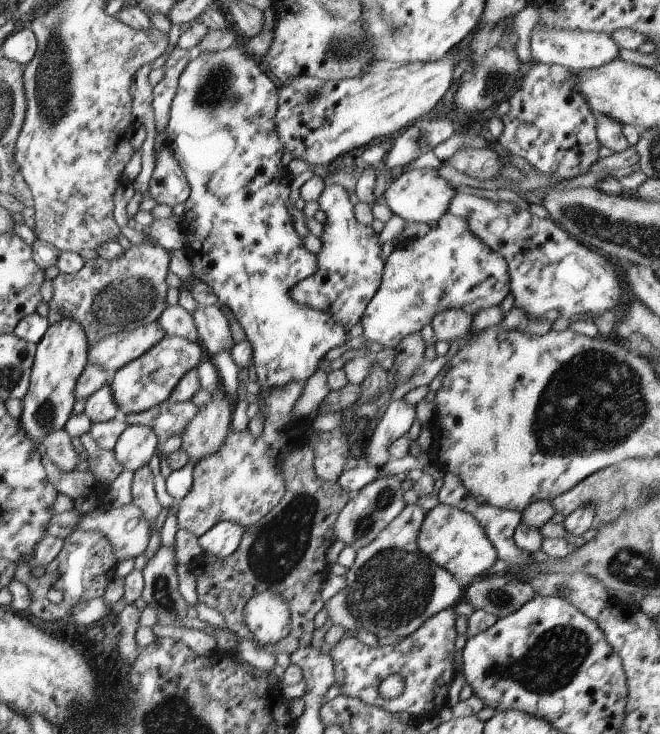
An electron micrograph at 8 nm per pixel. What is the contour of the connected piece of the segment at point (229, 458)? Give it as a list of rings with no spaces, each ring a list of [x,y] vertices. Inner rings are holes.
[[[287,382],[285,386],[271,388],[262,393],[265,402],[263,430],[256,438],[246,430],[230,430],[223,446],[195,463],[192,470],[192,483],[189,492],[177,506],[176,521],[179,529],[191,532],[199,538],[218,522],[235,522],[244,529],[257,525],[283,496],[283,478],[279,472],[281,460],[294,447],[308,442],[305,436],[309,423],[291,420],[291,408],[301,396],[304,382]]]

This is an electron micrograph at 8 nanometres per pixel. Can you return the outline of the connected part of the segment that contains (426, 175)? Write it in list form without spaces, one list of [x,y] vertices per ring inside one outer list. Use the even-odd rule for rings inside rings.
[[[437,168],[413,169],[392,179],[384,189],[385,205],[404,222],[437,222],[446,213],[455,188],[437,174]]]

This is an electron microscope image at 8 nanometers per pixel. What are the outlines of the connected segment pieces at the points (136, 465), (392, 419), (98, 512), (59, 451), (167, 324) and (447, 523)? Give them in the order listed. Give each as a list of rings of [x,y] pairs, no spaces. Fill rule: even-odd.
[[[145,425],[126,426],[112,448],[115,460],[125,471],[135,472],[147,466],[158,446],[158,438]]]
[[[403,397],[389,402],[368,441],[362,462],[378,469],[383,466],[389,459],[387,449],[406,434],[413,419],[414,406],[407,404]]]
[[[132,503],[112,509],[99,506],[79,518],[75,529],[99,531],[109,541],[116,564],[139,556],[145,550],[151,534],[141,510]]]
[[[66,429],[47,434],[41,440],[41,445],[43,445],[47,458],[61,472],[75,471],[75,467],[79,463],[79,453],[71,446],[71,436],[69,436]]]
[[[167,305],[156,322],[167,336],[178,336],[191,342],[195,342],[198,338],[191,314],[179,305]]]
[[[439,503],[424,515],[415,544],[439,568],[460,581],[472,581],[496,571],[496,550],[470,512]]]

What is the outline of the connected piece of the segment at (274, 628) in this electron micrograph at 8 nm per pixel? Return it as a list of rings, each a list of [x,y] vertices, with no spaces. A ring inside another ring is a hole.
[[[271,590],[259,592],[247,600],[243,620],[255,642],[263,646],[275,644],[289,634],[289,604]]]

